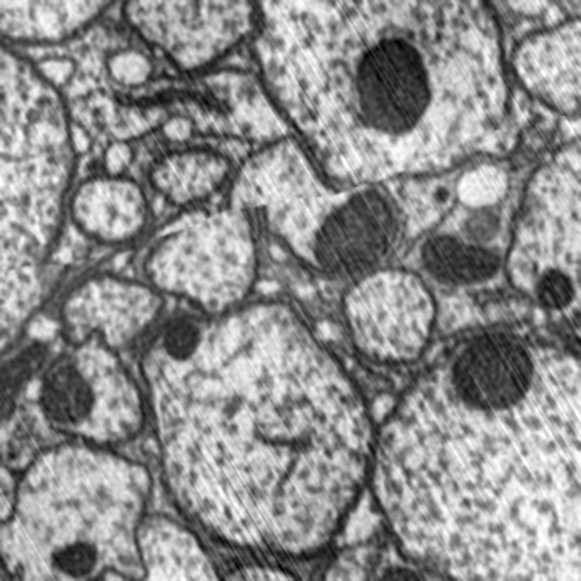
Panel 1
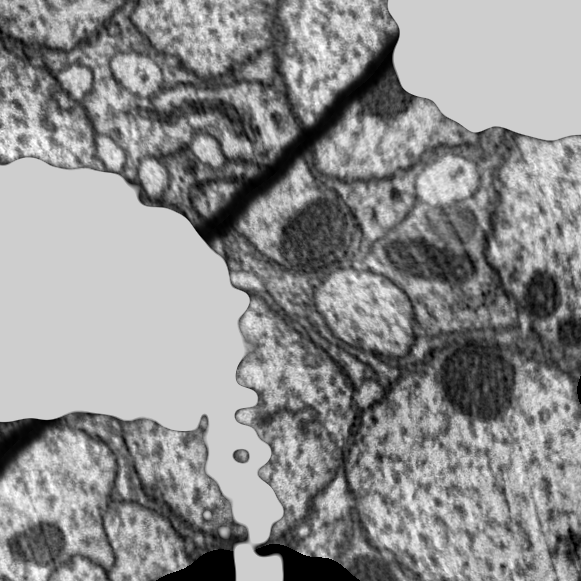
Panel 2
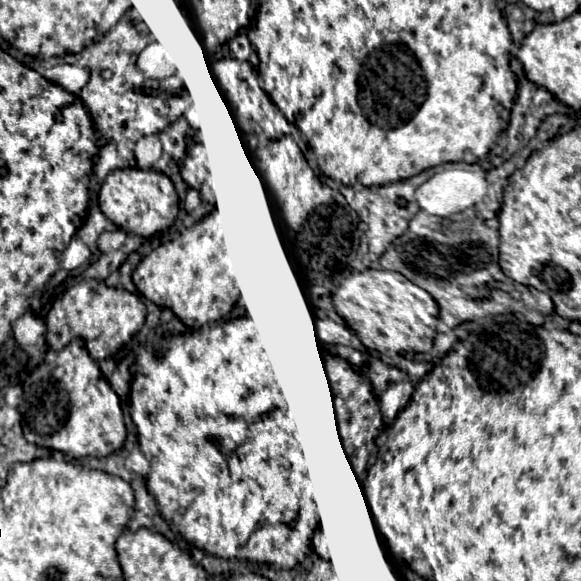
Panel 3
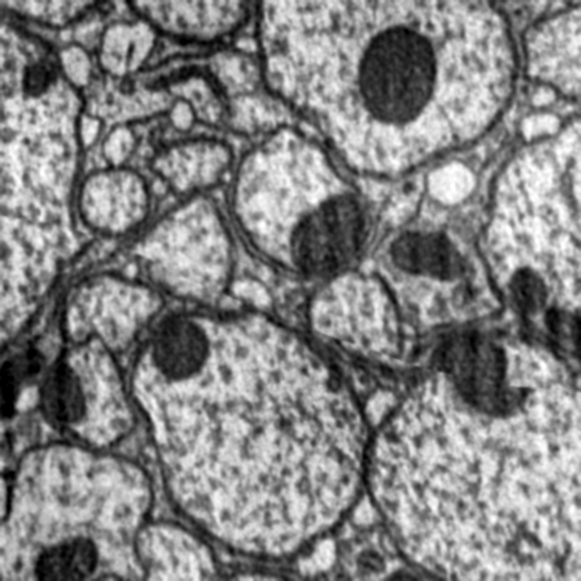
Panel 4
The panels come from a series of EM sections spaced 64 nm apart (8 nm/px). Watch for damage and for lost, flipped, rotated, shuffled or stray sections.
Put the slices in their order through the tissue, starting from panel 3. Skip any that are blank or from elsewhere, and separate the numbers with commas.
3, 1, 2, 4

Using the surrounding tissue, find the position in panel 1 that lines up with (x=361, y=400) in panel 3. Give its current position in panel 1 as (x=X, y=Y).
(x=352, y=405)

